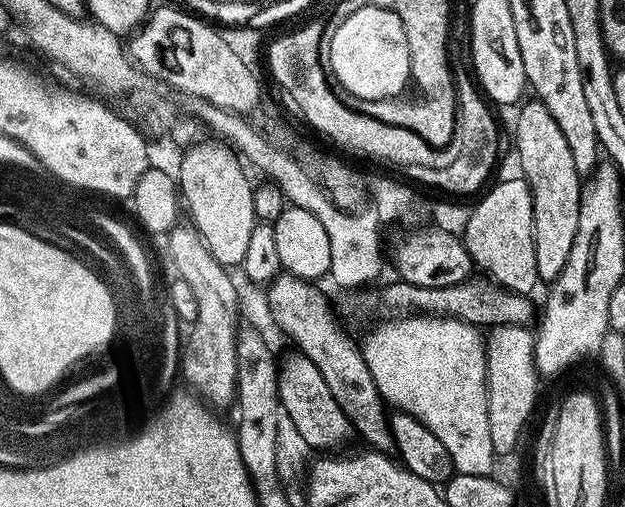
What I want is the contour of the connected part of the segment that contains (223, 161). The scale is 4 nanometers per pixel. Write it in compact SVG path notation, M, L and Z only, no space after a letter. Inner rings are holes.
M204 142L194 145L190 149L194 150L184 155L179 194L184 205L185 202L189 205L192 225L201 233L211 256L215 256L221 266L237 268L243 256L247 256L247 244L255 224L252 206L255 186L249 183L242 161L229 155L231 150L228 145L216 146L213 142Z

